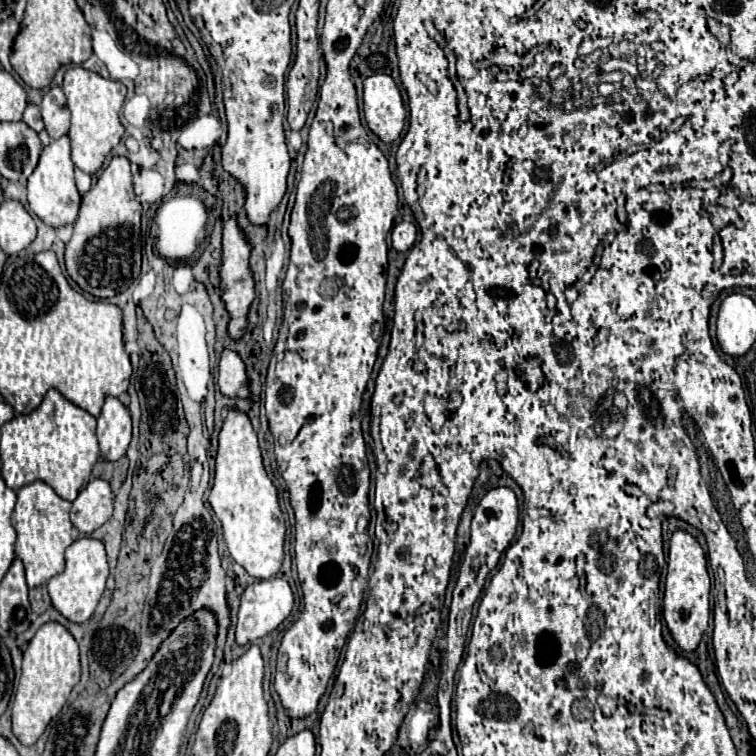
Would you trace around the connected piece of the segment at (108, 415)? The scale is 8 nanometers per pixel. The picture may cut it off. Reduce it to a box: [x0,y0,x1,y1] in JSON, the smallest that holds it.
[98,396,132,462]

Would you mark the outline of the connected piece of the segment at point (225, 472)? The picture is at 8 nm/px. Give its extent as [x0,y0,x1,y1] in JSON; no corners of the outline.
[208,408,284,580]

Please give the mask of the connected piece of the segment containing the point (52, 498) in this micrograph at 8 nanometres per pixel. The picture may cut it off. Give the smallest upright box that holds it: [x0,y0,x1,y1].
[12,482,74,588]

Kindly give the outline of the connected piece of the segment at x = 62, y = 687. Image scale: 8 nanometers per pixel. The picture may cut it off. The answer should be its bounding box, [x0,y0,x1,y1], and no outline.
[12,622,80,746]

